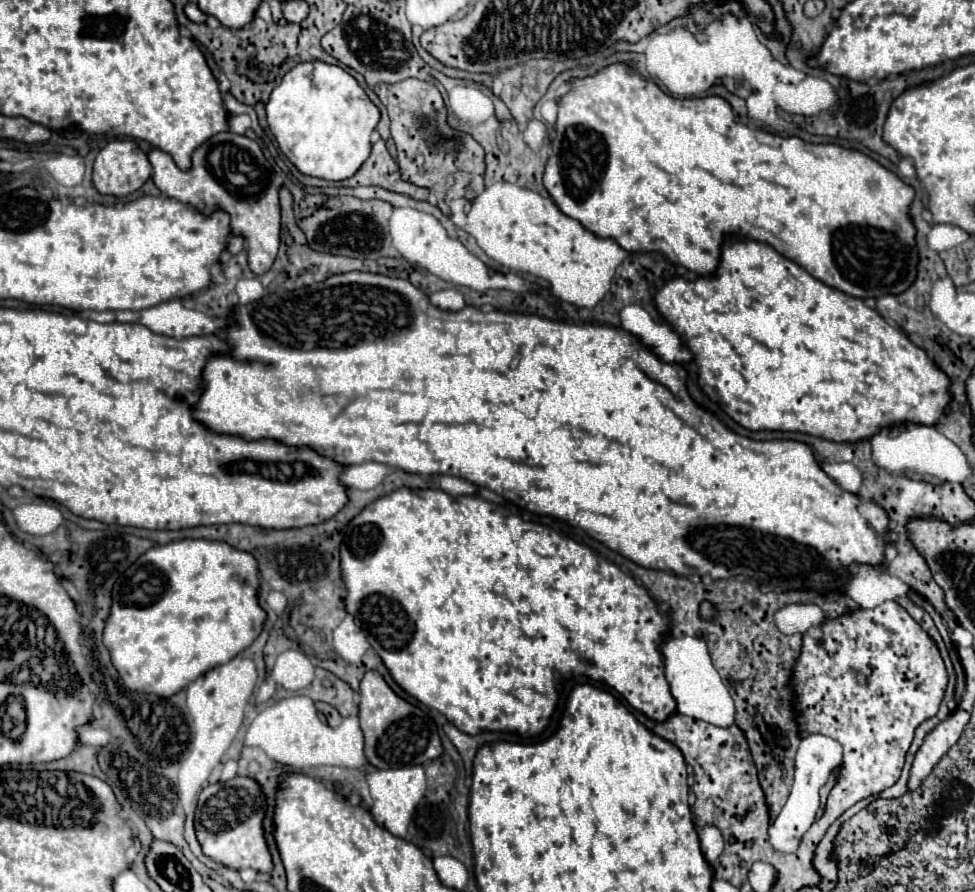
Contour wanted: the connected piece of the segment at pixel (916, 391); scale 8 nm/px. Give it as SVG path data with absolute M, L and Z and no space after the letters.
M731 236L727 242L721 246L721 260L715 270L715 274L709 276L699 276L697 280L687 280L687 278L669 278L663 282L663 286L655 292L655 304L659 314L671 324L671 328L681 336L683 344L689 348L693 354L693 360L699 368L699 386L701 390L709 396L715 398L725 414L729 414L737 424L741 424L747 430L781 430L781 432L805 432L811 436L819 436L825 440L835 440L835 442L857 442L863 440L887 424L901 424L901 422L917 422L917 424L927 424L933 426L939 422L941 414L945 412L949 404L949 378L943 374L935 362L921 350L917 348L897 326L887 324L875 310L867 308L861 298L847 296L831 286L825 286L807 270L791 262L789 258L781 256L777 250L773 250L769 244L755 242L743 236Z

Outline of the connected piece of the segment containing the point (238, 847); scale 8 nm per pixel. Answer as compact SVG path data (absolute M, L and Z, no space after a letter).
M237 776L233 780L207 786L199 794L195 810L195 834L203 854L235 870L253 868L257 872L271 872L273 862L261 828L263 814L265 814L265 798L255 780Z

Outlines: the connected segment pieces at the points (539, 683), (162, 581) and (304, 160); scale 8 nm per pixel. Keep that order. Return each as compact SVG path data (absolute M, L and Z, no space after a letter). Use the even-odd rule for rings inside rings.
M399 488L387 496L365 506L347 526L345 538L341 542L341 576L347 588L345 610L353 614L367 636L371 648L381 656L383 664L389 668L393 680L421 704L439 710L449 722L453 722L465 734L479 734L483 730L509 730L521 736L537 736L547 726L555 704L557 704L557 684L569 676L585 676L595 682L605 682L615 688L635 710L643 712L657 722L667 720L677 708L675 698L669 692L669 684L663 672L661 660L661 638L669 630L667 614L661 614L643 586L635 582L631 574L619 570L619 566L607 562L605 558L591 552L585 544L579 544L561 532L525 522L523 518L511 514L507 508L487 502L479 496L449 496L443 490L419 490L419 488Z
M177 540L177 542L169 542L165 546L153 546L151 550L147 550L143 556L139 556L117 580L117 584L113 586L111 592L111 612L109 618L105 622L105 630L103 630L103 644L109 648L111 654L111 664L115 666L115 670L119 672L123 684L129 690L135 692L143 692L143 694L155 694L161 698L169 698L177 692L181 692L187 684L191 684L195 678L203 676L207 670L221 666L225 662L229 662L231 658L235 658L237 654L241 654L261 632L263 622L267 618L267 614L261 610L259 602L257 602L257 590L259 590L259 570L257 570L257 562L251 554L241 552L231 548L225 542L213 542L213 540Z
M313 60L291 68L271 92L267 122L281 152L301 174L345 180L351 178L371 154L371 132L379 122L379 108L341 66Z

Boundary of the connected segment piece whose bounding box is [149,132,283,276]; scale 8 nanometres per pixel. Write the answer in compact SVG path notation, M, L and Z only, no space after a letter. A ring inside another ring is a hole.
M221 132L195 150L193 168L189 172L179 170L173 158L161 150L151 150L149 160L153 164L155 186L165 196L179 200L205 216L211 216L215 210L223 210L231 216L231 234L245 238L247 260L253 274L261 276L273 266L279 250L279 188L283 186L283 178L273 174L255 140L233 132Z

